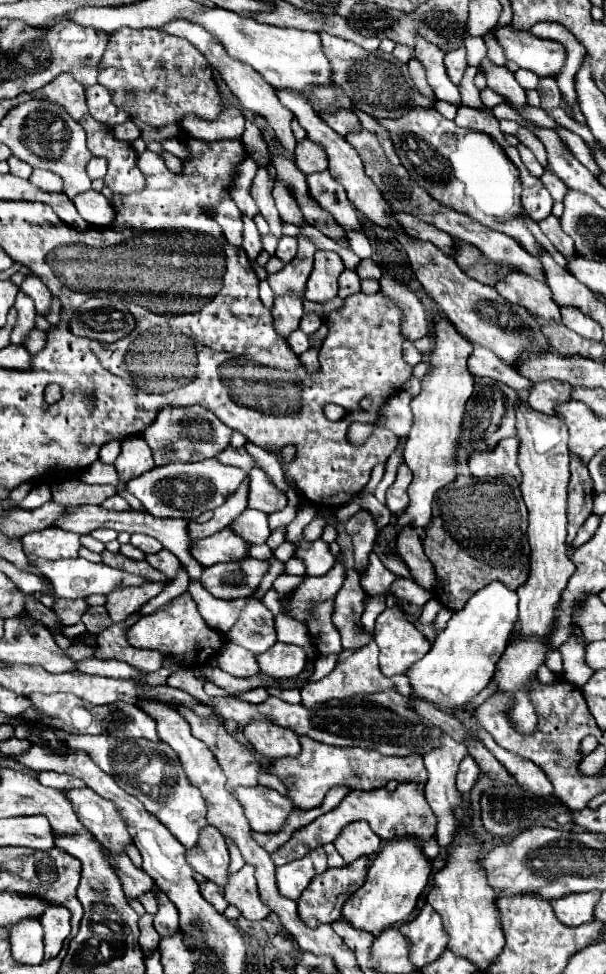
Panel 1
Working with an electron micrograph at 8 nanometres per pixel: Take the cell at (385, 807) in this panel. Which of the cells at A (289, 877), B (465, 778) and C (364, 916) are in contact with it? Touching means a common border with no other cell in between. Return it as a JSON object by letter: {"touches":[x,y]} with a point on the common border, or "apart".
{"A":{"touches":[300,857]},"B":"apart","C":{"touches":[404,840]}}

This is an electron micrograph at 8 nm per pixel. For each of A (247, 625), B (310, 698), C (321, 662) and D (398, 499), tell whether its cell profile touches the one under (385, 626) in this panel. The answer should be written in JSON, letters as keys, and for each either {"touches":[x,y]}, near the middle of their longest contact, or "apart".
{"A":"apart","B":{"touches":[378,662]},"C":"apart","D":"apart"}

